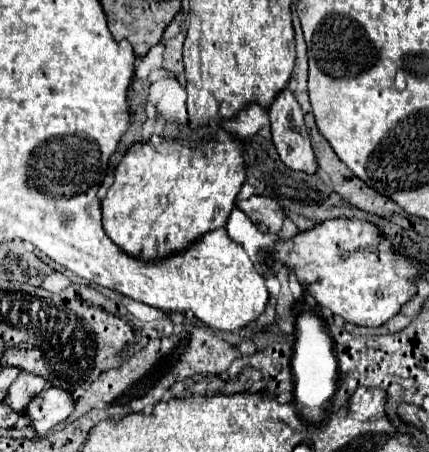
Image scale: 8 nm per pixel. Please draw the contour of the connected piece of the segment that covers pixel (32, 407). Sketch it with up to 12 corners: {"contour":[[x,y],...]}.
{"contour":[[48,386],[28,406],[38,436],[76,408],[70,390]]}

